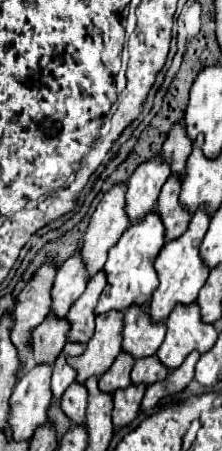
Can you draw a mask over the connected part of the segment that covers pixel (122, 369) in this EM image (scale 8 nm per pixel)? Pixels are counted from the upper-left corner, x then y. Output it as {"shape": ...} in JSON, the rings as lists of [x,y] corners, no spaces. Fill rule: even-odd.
{"shape":[[[119,352],[111,368],[99,378],[101,390],[113,394],[117,388],[125,388],[131,384],[131,368],[133,368],[133,358],[127,352]]]}

